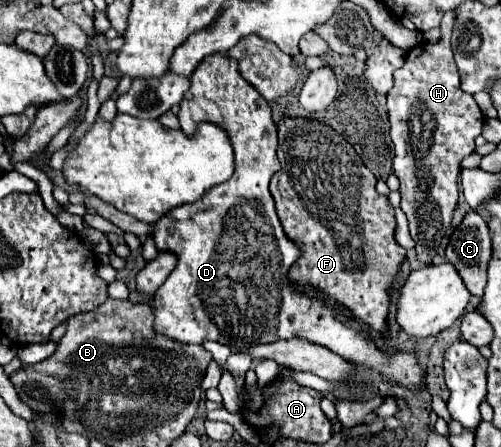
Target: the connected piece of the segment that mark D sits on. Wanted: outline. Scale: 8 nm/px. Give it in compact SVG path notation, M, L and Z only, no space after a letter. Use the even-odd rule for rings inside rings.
M213 54L197 66L197 70L191 74L191 88L181 100L179 122L181 130L187 136L193 136L197 132L199 122L211 122L223 128L235 152L235 172L227 182L213 186L201 200L177 206L155 222L153 240L157 250L169 250L171 254L177 254L175 270L161 284L151 302L155 314L155 332L185 344L203 344L205 340L213 340L237 350L241 346L305 338L313 344L325 346L327 350L339 354L351 364L379 372L391 384L399 384L411 392L421 390L425 378L415 354L407 352L405 348L377 348L375 340L359 326L359 322L335 312L335 308L329 306L325 300L307 296L293 288L287 272L291 264L299 258L299 246L287 238L277 218L273 196L269 192L269 180L279 168L279 160L275 154L277 126L271 118L271 108L265 98L261 98L261 94L241 78L237 62L231 62L225 54Z

